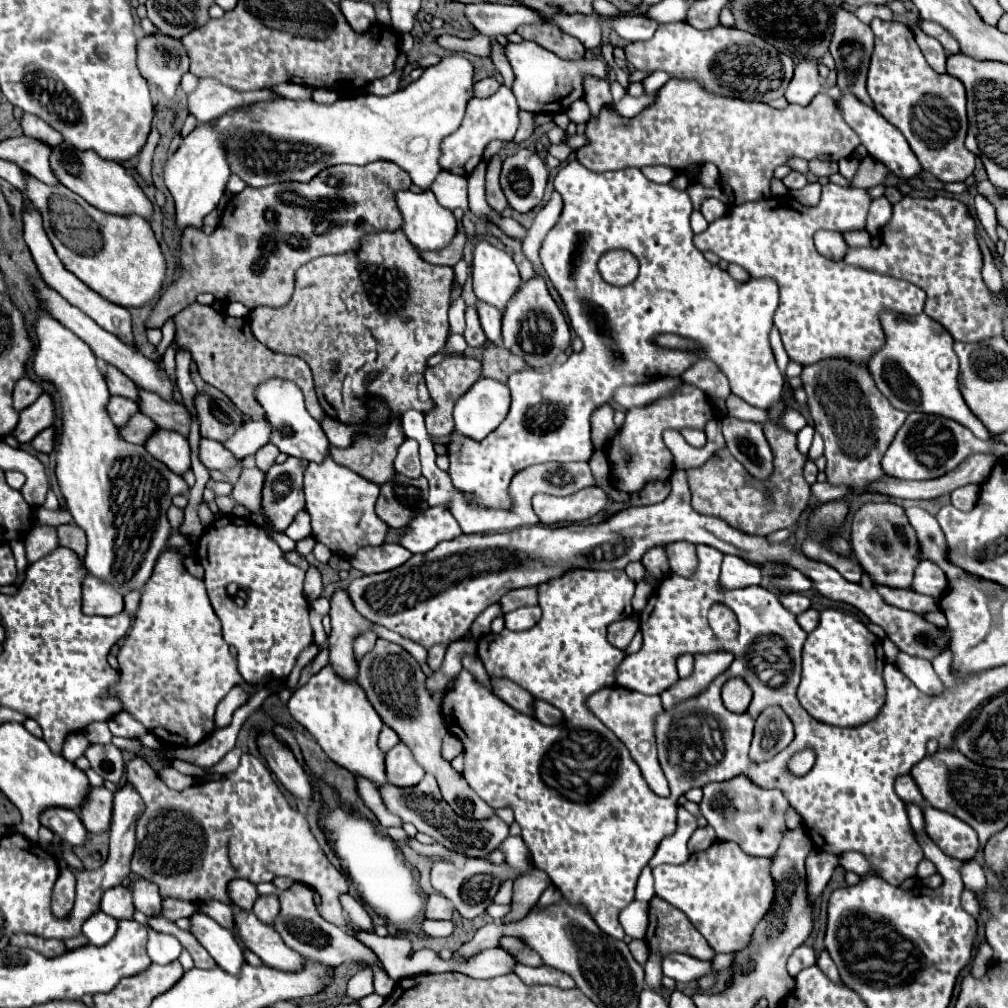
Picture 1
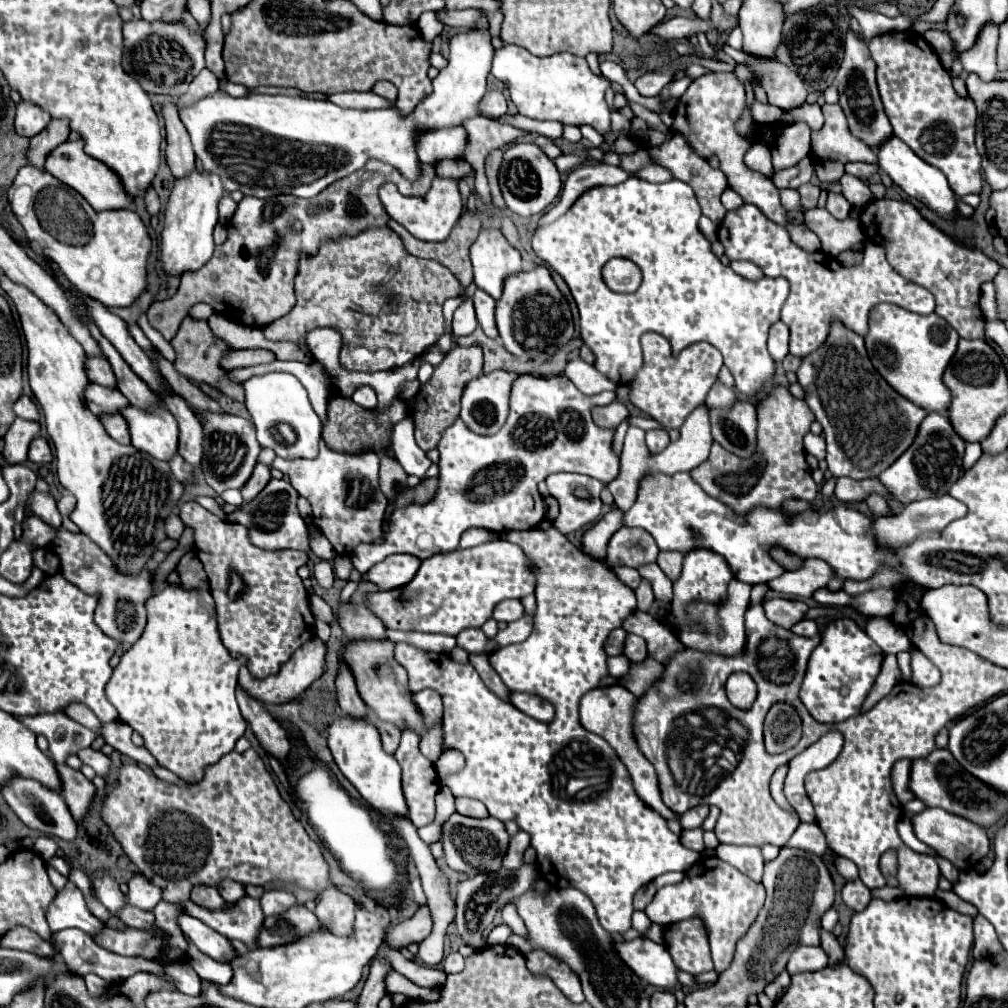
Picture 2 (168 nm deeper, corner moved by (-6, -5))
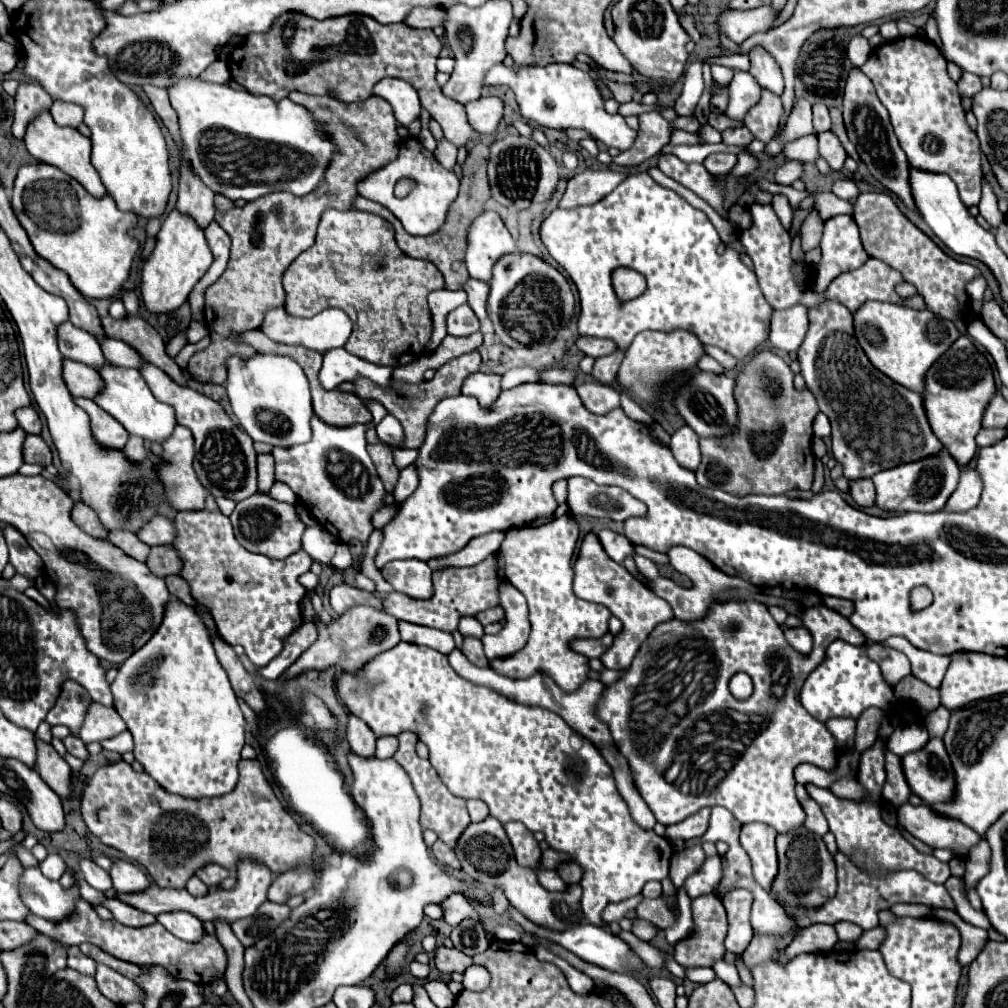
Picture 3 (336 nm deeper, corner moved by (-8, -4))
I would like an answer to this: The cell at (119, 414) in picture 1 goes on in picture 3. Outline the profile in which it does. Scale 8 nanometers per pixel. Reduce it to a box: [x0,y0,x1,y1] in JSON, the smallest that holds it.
[64,359,104,399]

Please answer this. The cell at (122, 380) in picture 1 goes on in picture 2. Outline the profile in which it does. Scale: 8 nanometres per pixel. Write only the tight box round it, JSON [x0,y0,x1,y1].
[84,354,116,388]

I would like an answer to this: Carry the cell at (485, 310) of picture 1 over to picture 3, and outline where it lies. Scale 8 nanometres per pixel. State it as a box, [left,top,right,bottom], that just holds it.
[464,279,488,321]

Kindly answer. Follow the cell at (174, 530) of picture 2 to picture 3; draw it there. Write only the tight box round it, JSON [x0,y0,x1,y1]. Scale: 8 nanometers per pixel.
[138,515,176,545]

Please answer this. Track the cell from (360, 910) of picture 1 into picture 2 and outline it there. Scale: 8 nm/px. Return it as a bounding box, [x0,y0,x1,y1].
[390,952,446,987]

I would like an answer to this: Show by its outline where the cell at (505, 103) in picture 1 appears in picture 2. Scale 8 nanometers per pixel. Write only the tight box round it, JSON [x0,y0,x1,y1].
[416,126,466,166]

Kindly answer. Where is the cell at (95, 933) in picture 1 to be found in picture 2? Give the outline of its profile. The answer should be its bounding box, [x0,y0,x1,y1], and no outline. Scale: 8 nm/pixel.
[46,880,104,936]

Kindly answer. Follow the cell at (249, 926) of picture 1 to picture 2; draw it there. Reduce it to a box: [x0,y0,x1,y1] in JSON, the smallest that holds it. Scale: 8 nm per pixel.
[180,896,264,948]

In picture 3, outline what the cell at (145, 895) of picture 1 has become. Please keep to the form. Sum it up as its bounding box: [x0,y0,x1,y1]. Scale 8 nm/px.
[110,861,152,895]

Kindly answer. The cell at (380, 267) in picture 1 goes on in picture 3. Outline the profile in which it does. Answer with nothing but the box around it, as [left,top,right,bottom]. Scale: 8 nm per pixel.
[284,209,444,367]

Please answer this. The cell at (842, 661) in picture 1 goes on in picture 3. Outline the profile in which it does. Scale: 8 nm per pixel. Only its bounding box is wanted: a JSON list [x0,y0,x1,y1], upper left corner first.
[800,639,896,721]

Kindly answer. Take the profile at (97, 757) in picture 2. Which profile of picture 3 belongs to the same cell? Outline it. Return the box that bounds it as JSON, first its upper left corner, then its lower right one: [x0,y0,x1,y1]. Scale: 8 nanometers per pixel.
[64,735,90,761]

